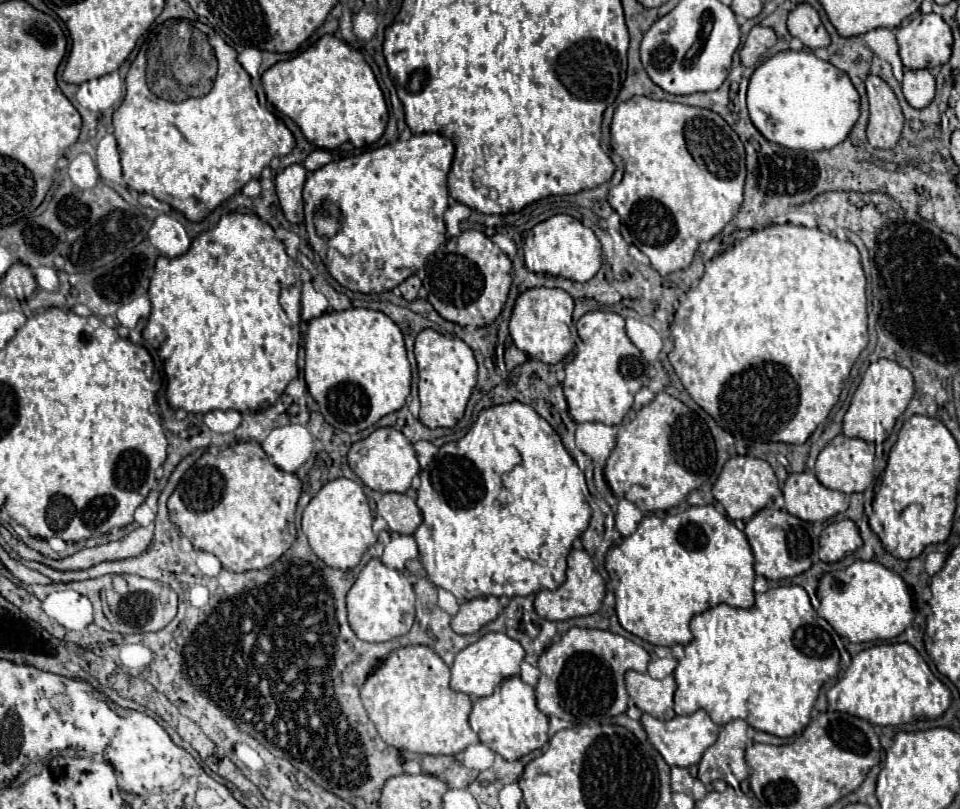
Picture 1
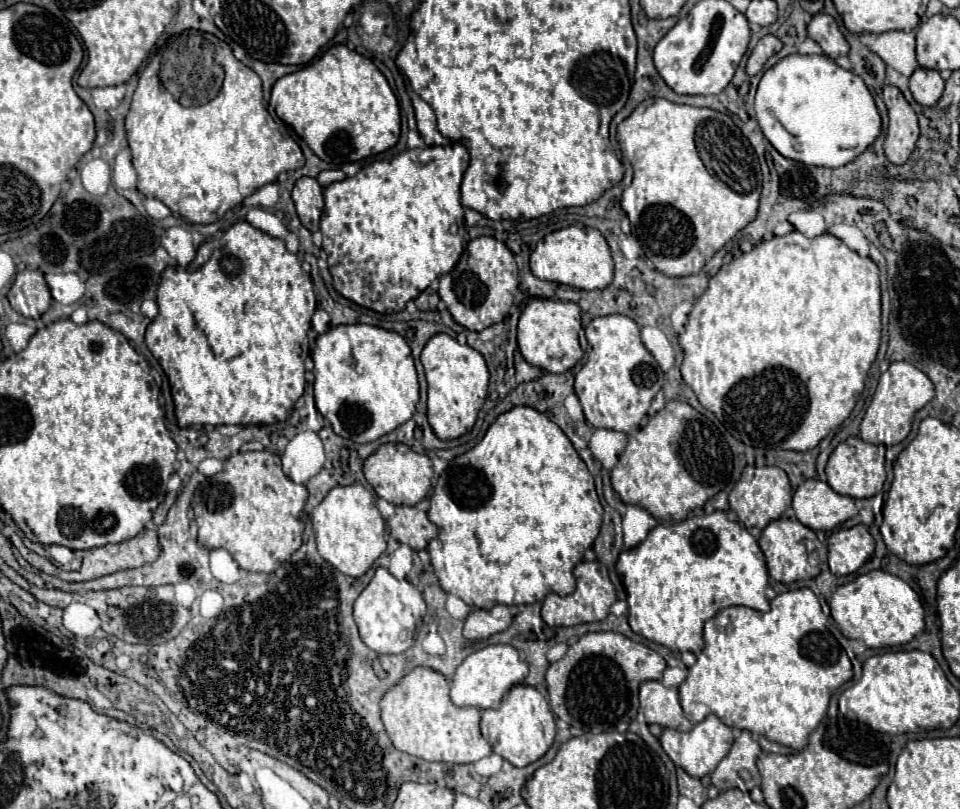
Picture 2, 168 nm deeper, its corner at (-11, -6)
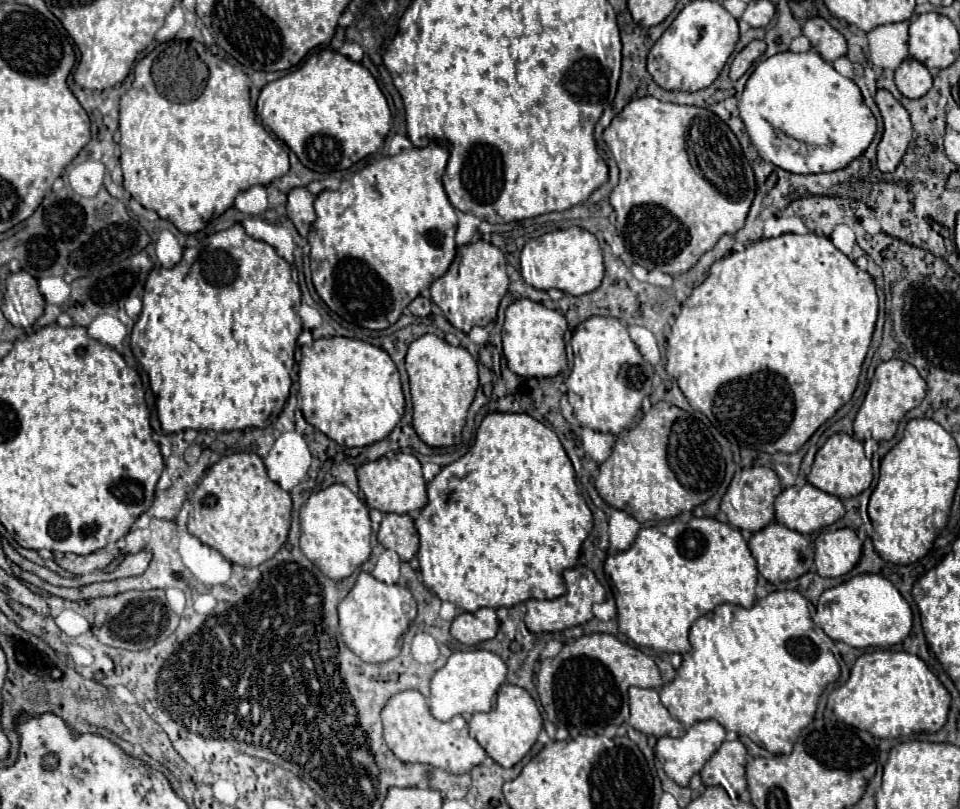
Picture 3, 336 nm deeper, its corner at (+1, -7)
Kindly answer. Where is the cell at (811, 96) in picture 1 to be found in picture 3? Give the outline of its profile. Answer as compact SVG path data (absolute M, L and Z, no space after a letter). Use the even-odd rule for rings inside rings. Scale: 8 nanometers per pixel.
M815 50L801 54L781 52L759 62L759 66L745 84L739 101L739 116L759 156L793 174L819 174L841 170L853 158L865 152L877 132L875 116L865 106L857 84L851 78L837 74L833 66L825 62Z

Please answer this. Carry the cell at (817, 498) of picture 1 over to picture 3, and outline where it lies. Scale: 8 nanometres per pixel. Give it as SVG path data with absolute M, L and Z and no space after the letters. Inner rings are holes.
M809 482L801 488L789 486L775 500L777 518L801 534L811 534L831 526L845 516L845 508L837 496L831 496Z

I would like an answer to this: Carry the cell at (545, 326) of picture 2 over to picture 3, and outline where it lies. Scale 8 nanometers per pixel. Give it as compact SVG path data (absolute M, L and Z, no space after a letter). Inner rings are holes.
M515 300L505 312L503 344L507 366L525 378L547 378L557 376L567 366L564 334L568 330L567 320L559 310L545 308L533 300Z

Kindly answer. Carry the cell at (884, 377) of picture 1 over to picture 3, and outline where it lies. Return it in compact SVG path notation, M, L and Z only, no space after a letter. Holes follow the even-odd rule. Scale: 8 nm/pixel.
M889 360L889 362L881 362L875 370L875 376L871 380L871 386L869 386L869 392L855 416L855 424L853 424L853 430L855 430L855 438L859 440L891 440L897 432L897 426L899 426L899 420L915 406L921 404L921 400L925 398L925 390L927 390L927 384L925 380L919 376L919 372L915 370L915 366L911 366L909 362L903 362L903 360Z

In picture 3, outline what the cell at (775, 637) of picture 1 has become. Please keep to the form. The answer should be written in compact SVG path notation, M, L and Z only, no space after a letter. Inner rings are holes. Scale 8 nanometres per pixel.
M795 590L771 592L749 610L721 604L693 624L689 640L691 652L683 656L677 678L659 692L663 706L685 726L699 720L717 720L725 730L749 736L773 754L791 754L799 732L813 720L825 686L839 678L839 664L831 652L833 640L811 620L807 600Z

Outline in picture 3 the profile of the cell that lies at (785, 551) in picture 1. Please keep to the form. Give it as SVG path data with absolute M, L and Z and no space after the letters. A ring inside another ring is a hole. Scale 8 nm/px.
M771 522L763 530L755 532L749 540L749 550L753 552L753 556L757 560L759 574L765 580L769 580L771 584L795 580L795 578L803 576L805 572L809 572L809 568L813 566L813 548L811 548L809 540L803 534L791 530L783 524L777 524L777 522Z

